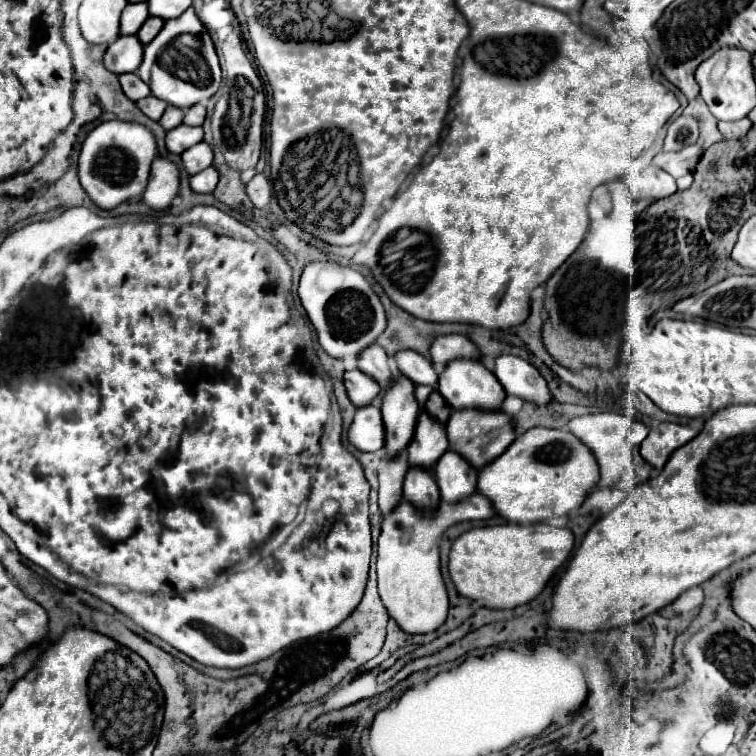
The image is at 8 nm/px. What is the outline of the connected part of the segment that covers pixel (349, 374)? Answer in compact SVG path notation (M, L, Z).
M360 369L346 371L344 383L346 383L348 397L350 397L350 401L352 401L356 407L370 405L372 399L376 399L376 397L380 395L380 391L382 391L382 387L380 387L372 377L368 377L366 373L362 373Z

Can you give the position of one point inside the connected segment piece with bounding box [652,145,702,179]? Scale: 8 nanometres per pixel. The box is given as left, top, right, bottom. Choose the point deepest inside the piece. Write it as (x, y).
(677, 163)

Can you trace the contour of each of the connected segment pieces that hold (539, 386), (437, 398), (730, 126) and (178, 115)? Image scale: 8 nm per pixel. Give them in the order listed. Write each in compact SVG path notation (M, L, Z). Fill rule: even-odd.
M500 355L494 365L494 373L508 395L528 399L536 405L550 403L550 391L542 375L528 361L516 355Z
M432 391L432 395L428 397L426 401L426 411L440 423L446 423L450 413L452 413L452 407L446 403L446 399L438 393L438 391Z
M748 119L734 121L734 123L720 123L720 131L724 139L742 139L750 131L750 127L752 123L748 123Z
M168 105L166 111L164 111L164 115L162 115L162 119L160 119L160 125L162 125L166 131L170 131L170 129L182 125L182 117L184 117L184 111L182 111L180 107Z

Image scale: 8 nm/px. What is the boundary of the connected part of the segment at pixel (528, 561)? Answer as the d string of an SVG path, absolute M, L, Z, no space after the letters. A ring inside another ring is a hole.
M536 523L528 527L520 525L492 525L492 527L474 527L462 533L450 549L448 571L456 591L472 601L480 601L488 609L514 609L518 605L534 599L550 577L566 563L574 547L574 535L568 527L552 527L548 523Z

